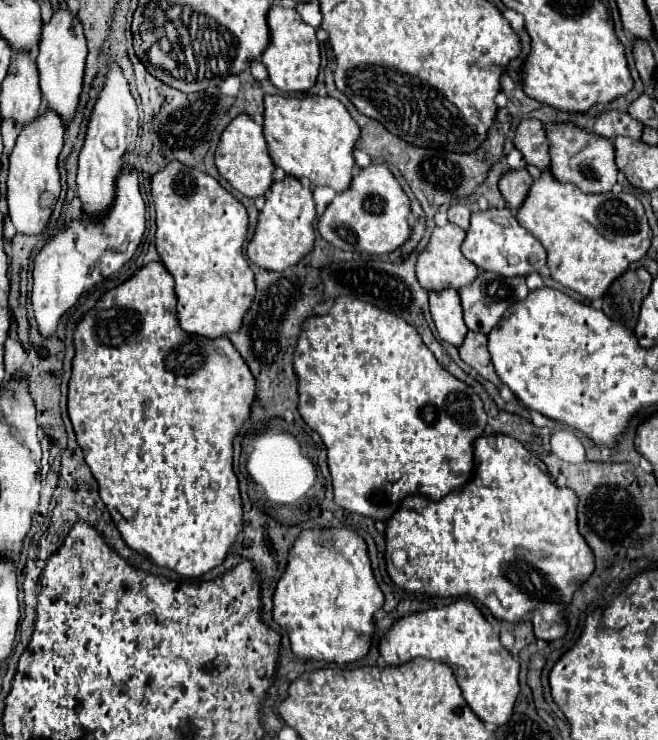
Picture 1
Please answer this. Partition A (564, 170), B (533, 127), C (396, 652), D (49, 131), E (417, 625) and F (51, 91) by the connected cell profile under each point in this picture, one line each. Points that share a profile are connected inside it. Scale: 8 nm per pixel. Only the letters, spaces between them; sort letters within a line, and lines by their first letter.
A
B
C E
D
F

